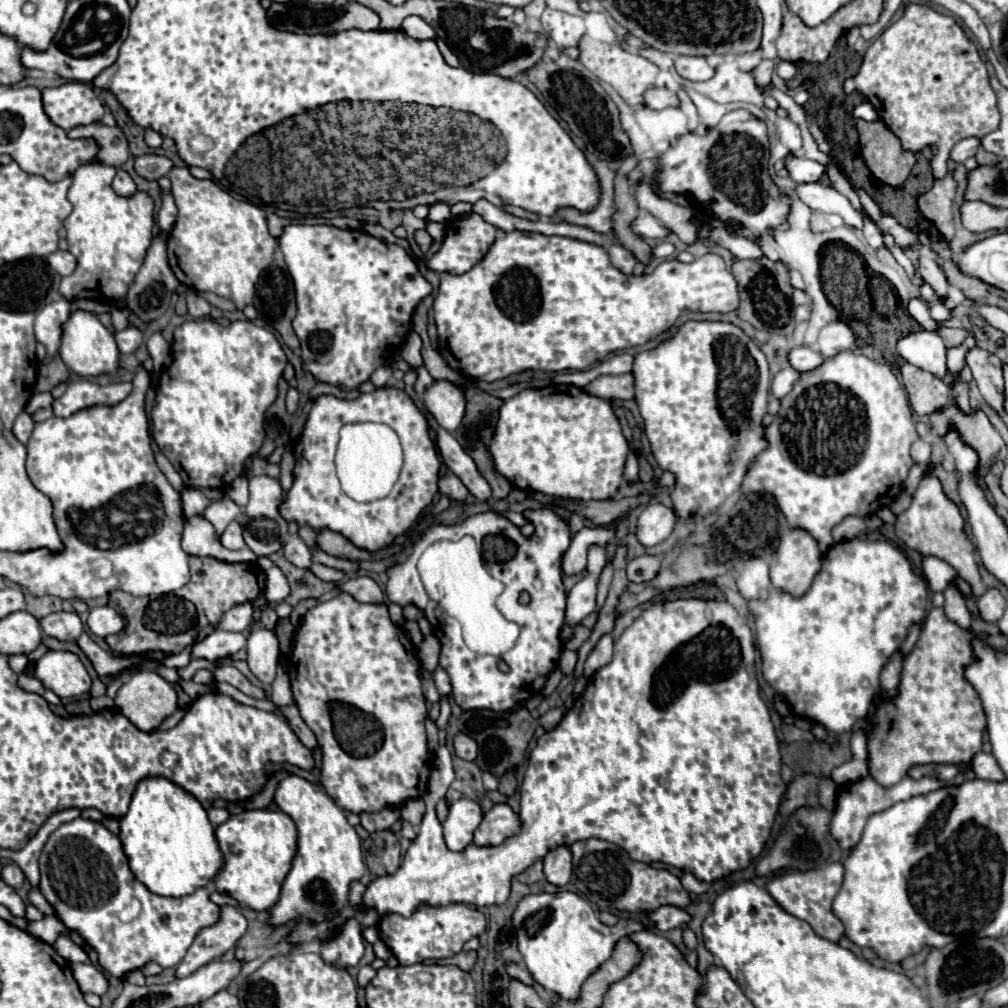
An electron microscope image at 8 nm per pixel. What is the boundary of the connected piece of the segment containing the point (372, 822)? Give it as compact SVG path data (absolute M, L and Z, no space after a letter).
M384 808L382 812L374 812L374 814L360 814L362 818L362 826L368 832L380 832L380 830L388 830L396 820L400 820L400 808Z

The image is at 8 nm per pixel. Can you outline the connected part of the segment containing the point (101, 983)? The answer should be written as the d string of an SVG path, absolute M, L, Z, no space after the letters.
M74 964L72 966L76 982L80 982L82 992L94 992L94 994L104 994L108 990L108 978L96 970L92 964Z

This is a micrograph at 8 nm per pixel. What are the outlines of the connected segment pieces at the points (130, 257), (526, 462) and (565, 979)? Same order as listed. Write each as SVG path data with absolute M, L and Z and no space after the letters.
M94 164L82 166L72 176L68 200L74 210L64 220L68 250L78 258L78 266L70 276L62 278L60 294L66 300L86 298L86 290L94 292L94 300L114 302L126 294L126 288L134 280L142 266L148 246L152 244L154 204L144 192L136 192L132 198L122 198L112 190L112 178L116 170L112 166Z
M570 384L546 388L528 388L504 402L492 438L492 456L496 470L516 488L530 488L558 498L606 500L622 486L622 468L628 454L628 442L622 434L620 418L608 400L586 394Z
M542 892L524 896L512 914L512 926L516 930L518 950L534 980L548 992L566 1000L578 998L582 982L610 958L614 944L622 936L644 928L640 922L628 918L620 920L612 928L604 926L592 906L574 892Z

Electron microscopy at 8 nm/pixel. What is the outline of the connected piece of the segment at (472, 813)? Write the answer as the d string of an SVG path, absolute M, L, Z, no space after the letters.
M460 798L450 804L450 814L444 826L444 840L450 850L462 852L474 840L474 830L482 822L482 810L474 800Z

